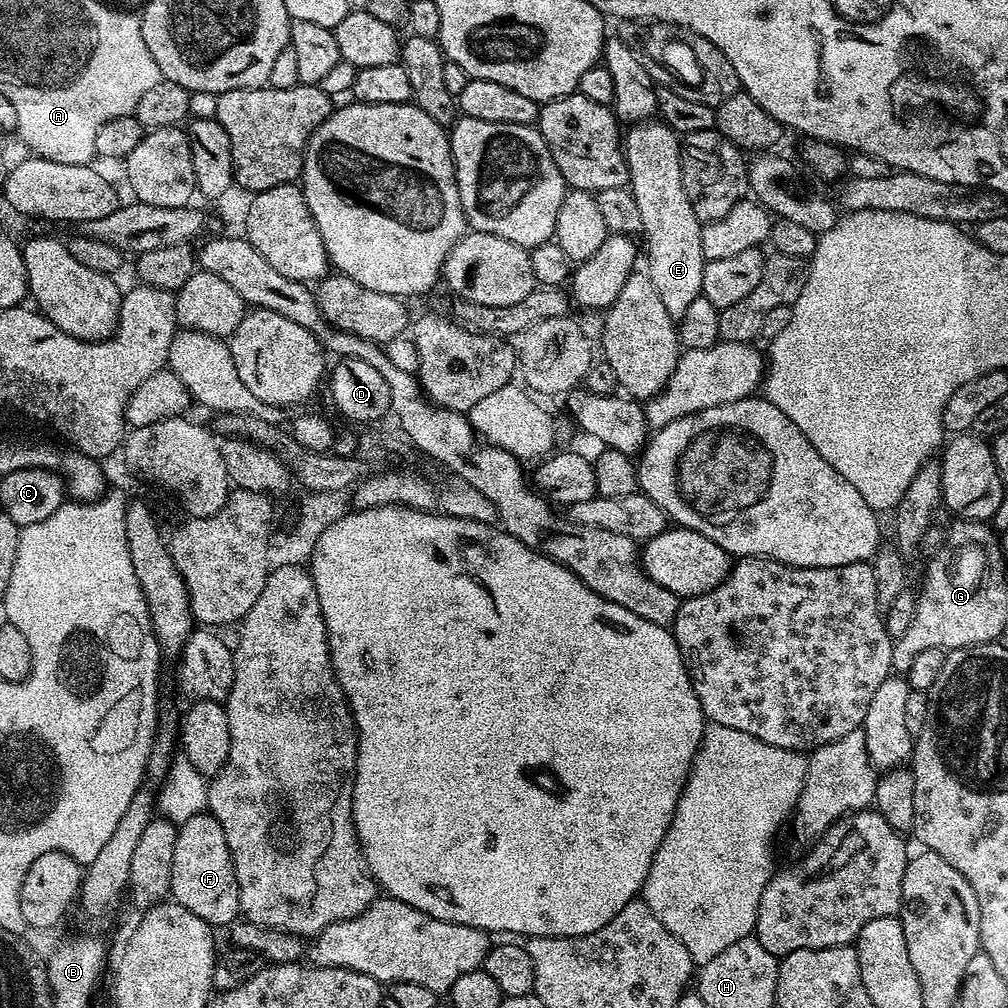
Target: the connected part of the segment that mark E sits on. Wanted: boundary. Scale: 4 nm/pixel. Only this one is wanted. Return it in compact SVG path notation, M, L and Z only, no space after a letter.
M636 122L623 133L624 161L628 163L628 179L642 214L642 240L648 243L648 277L662 298L662 306L674 318L682 317L690 302L702 295L702 270L706 263L702 254L701 220L690 210L690 198L682 186L680 165L681 137L663 122Z

